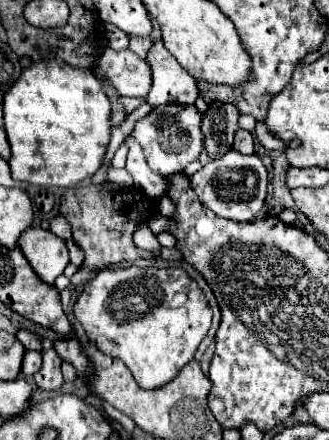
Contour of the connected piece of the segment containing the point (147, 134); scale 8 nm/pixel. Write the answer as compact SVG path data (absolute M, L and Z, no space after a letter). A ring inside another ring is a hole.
M176 105L168 111L152 109L146 117L136 121L132 137L140 143L144 149L146 163L152 171L160 175L174 175L184 171L184 167L192 161L196 161L200 149L202 149L202 131L200 131L200 113L196 107Z

